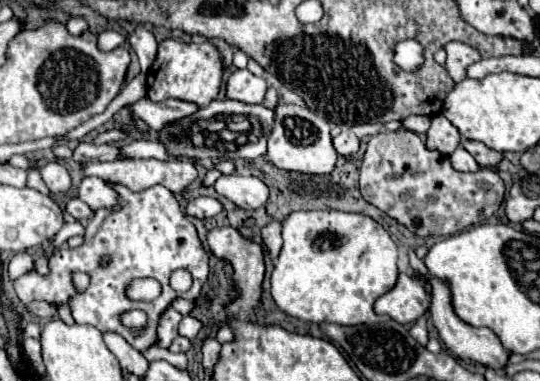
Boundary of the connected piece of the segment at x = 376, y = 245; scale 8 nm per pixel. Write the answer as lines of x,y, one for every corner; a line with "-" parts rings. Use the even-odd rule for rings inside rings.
294,211
288,219
282,221
282,237
284,245
280,257
272,271
272,297
276,305
308,323
338,323
338,325
362,325
362,323
377,323
382,317
374,313
374,301
390,291
398,281
398,249
386,229
378,225
374,219
356,213
342,211
-
322,235
336,235
332,239
332,247
320,249
316,241

